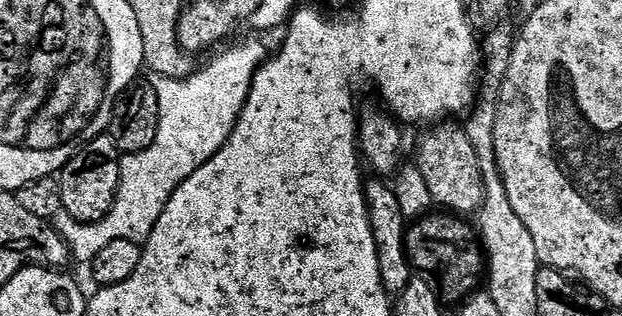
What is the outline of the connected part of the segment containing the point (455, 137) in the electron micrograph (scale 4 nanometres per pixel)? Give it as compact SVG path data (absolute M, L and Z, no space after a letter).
M445 122L434 127L430 136L422 138L421 145L417 148L415 164L421 169L427 186L431 186L434 201L445 207L442 209L452 210L457 214L476 213L485 197L485 183L479 158L475 154L475 146L471 146L471 138L467 138L463 130L457 129L456 132L449 124L452 123Z

